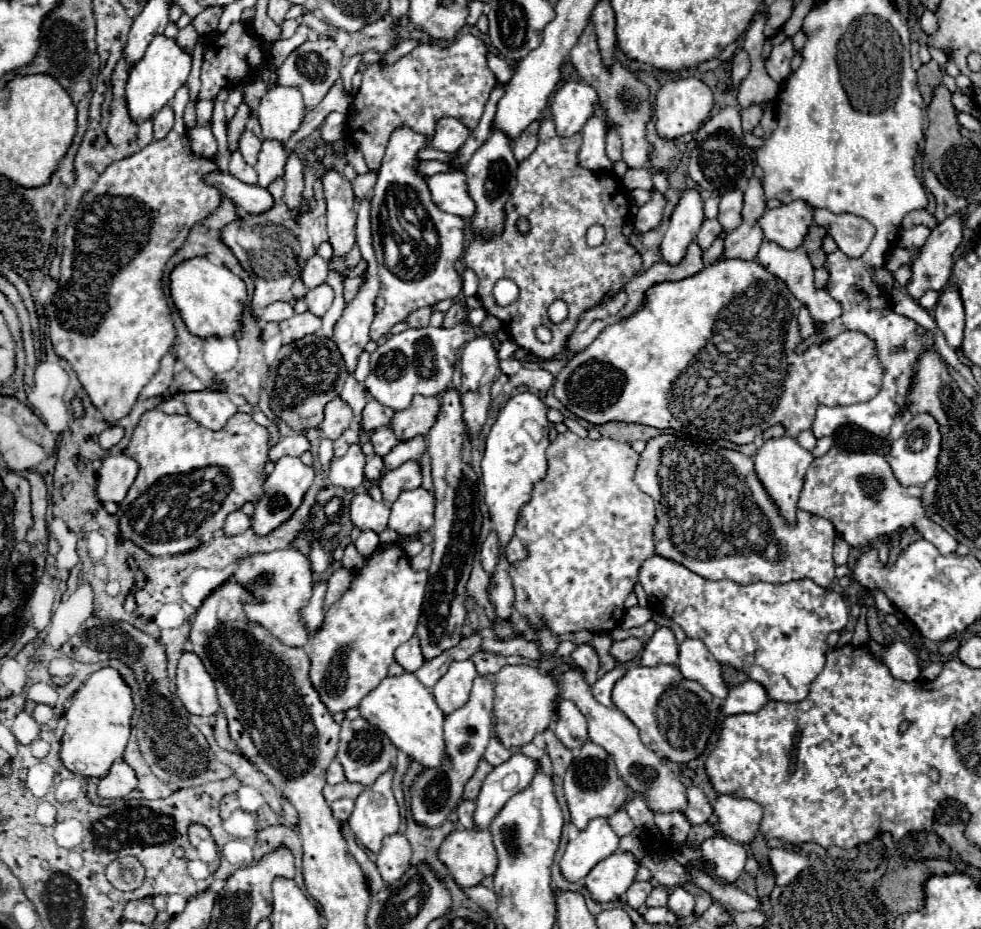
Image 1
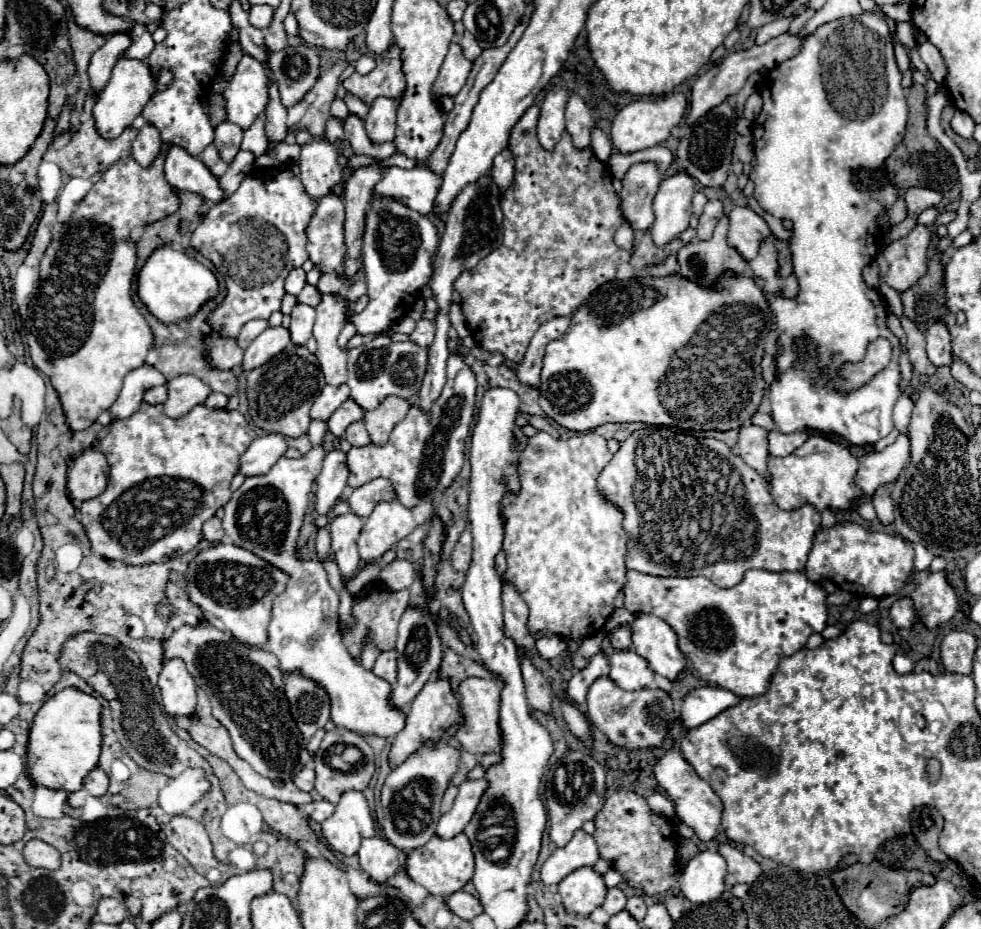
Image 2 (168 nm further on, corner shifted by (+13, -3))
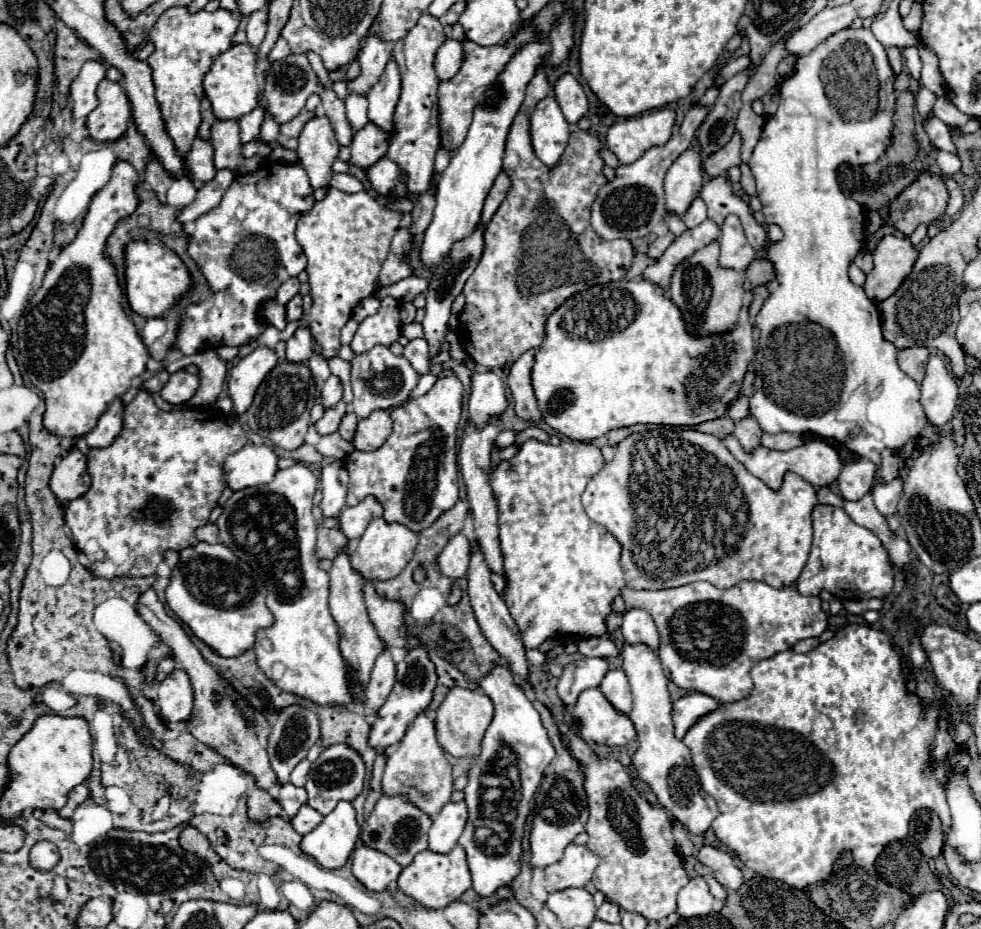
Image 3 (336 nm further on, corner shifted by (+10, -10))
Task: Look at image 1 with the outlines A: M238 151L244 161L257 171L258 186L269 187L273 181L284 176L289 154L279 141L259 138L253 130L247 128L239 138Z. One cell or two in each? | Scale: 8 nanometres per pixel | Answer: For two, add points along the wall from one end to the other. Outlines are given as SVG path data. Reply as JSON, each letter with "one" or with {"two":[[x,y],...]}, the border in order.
{"A":{"two":[[261,138],[261,147],[254,165]]}}

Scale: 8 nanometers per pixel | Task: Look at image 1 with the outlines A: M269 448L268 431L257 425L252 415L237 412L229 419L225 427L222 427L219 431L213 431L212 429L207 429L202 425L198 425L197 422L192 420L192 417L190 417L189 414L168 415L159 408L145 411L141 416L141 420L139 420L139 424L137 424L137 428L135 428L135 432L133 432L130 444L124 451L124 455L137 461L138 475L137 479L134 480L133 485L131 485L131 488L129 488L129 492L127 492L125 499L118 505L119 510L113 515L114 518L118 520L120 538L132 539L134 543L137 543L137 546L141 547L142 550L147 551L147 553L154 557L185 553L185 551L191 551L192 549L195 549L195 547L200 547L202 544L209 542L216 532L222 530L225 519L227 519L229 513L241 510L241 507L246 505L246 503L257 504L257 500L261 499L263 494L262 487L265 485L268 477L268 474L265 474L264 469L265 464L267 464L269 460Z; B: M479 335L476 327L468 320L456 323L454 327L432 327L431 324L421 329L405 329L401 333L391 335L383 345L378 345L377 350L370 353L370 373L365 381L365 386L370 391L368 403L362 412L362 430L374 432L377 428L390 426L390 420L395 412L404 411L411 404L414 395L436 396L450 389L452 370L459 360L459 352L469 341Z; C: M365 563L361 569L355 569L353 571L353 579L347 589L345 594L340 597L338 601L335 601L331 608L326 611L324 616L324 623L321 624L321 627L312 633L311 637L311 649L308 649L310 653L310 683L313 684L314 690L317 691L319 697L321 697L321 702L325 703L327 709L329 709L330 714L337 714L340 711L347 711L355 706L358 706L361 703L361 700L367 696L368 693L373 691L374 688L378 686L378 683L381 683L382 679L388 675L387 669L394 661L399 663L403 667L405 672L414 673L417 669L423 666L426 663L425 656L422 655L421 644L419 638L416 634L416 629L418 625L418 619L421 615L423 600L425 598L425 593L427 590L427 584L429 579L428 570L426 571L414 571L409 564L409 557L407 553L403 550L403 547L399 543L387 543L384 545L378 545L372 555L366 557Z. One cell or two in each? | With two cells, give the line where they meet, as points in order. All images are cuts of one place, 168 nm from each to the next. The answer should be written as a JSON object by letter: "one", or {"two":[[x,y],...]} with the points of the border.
{"A":"one","B":{"two":[[369,397],[373,397],[378,402],[390,406],[396,411]]},"C":{"two":[[415,634],[413,633],[394,651],[393,656],[395,660]]}}

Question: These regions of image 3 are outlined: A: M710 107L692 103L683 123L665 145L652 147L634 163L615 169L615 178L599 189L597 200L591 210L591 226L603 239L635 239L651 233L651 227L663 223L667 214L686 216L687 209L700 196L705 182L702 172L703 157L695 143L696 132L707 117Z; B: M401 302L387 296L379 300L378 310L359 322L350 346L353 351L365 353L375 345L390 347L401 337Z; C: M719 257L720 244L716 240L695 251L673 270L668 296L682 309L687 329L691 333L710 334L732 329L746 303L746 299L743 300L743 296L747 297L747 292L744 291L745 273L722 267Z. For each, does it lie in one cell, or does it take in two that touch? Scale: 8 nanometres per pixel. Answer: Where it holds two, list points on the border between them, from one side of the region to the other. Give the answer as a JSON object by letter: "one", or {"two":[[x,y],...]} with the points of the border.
{"A":{"two":[[693,146],[687,148],[664,174],[663,204],[668,213]]},"B":"one","C":"one"}

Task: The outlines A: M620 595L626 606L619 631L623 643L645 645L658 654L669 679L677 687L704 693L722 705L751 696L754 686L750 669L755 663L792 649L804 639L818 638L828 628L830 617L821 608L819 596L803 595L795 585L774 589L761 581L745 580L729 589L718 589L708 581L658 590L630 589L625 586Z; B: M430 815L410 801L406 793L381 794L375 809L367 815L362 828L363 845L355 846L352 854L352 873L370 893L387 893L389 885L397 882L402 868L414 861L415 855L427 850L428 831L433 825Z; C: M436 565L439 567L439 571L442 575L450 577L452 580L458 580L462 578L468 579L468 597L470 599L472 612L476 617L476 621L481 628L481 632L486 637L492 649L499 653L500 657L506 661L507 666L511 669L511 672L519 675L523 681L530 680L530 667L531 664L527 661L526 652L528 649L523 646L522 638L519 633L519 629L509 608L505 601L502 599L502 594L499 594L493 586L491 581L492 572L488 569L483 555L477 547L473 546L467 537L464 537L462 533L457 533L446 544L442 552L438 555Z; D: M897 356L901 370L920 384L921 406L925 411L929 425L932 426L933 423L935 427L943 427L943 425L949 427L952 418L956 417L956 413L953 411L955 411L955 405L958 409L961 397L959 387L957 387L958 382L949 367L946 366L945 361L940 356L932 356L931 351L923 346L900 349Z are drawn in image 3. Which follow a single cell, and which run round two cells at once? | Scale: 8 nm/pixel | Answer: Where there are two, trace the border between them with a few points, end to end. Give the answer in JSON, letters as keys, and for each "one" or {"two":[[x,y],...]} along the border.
{"A":{"two":[[626,612],[632,608],[642,608],[651,615],[660,635],[658,654]]},"B":{"two":[[364,844],[385,852],[402,867]]},"C":{"two":[[474,546],[470,550],[467,576]]},"D":{"two":[[930,354],[926,360],[924,376],[920,384]]}}

